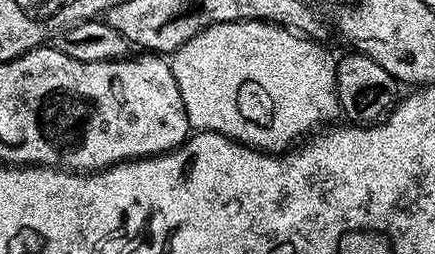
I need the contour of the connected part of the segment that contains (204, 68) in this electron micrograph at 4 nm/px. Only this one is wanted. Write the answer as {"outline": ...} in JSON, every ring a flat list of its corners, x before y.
{"outline":[[247,19,244,23,219,23,198,33,193,39,186,41,186,45,182,45,170,55,170,66,174,73,174,81,178,81,178,89,182,93,182,105,186,109,189,128,200,133,225,135,227,139,234,139,237,143,244,144,245,147,255,147,256,150,265,153,280,153,291,148,297,141,303,140,309,133,315,132,321,125,331,124,335,120,332,118,341,114,339,97,336,92,337,60,324,46,323,42,307,38,289,28,280,26,279,23,266,23,258,19]]}

